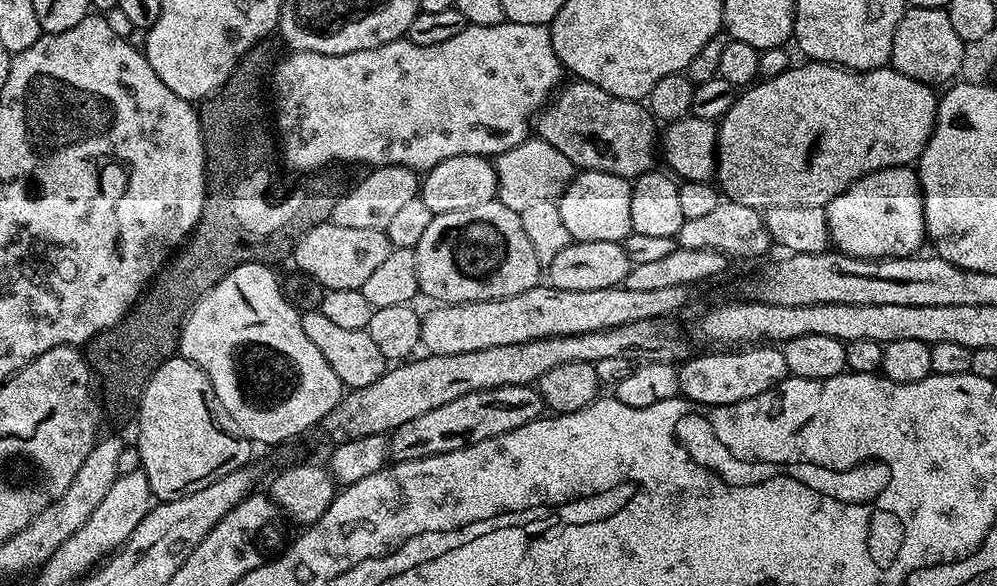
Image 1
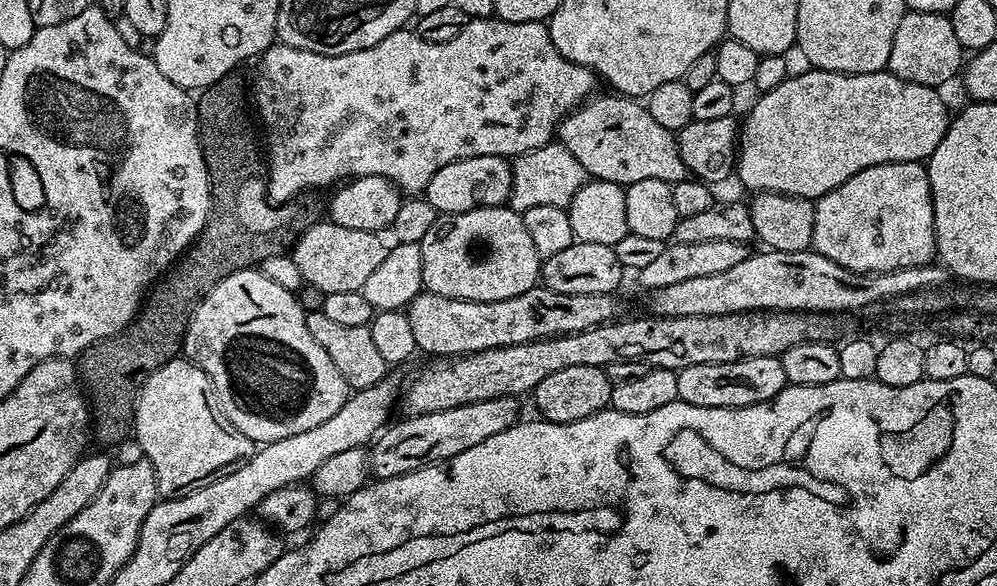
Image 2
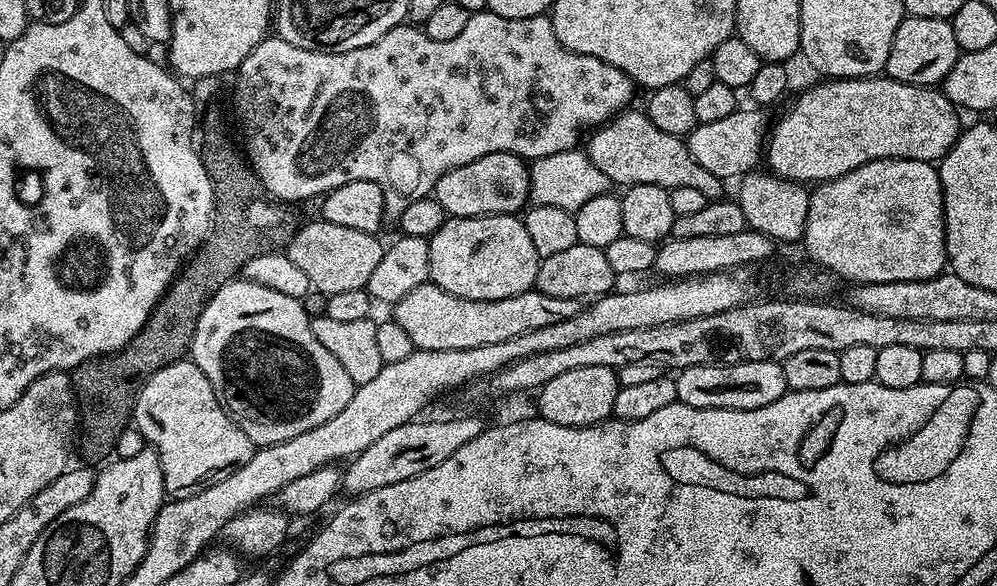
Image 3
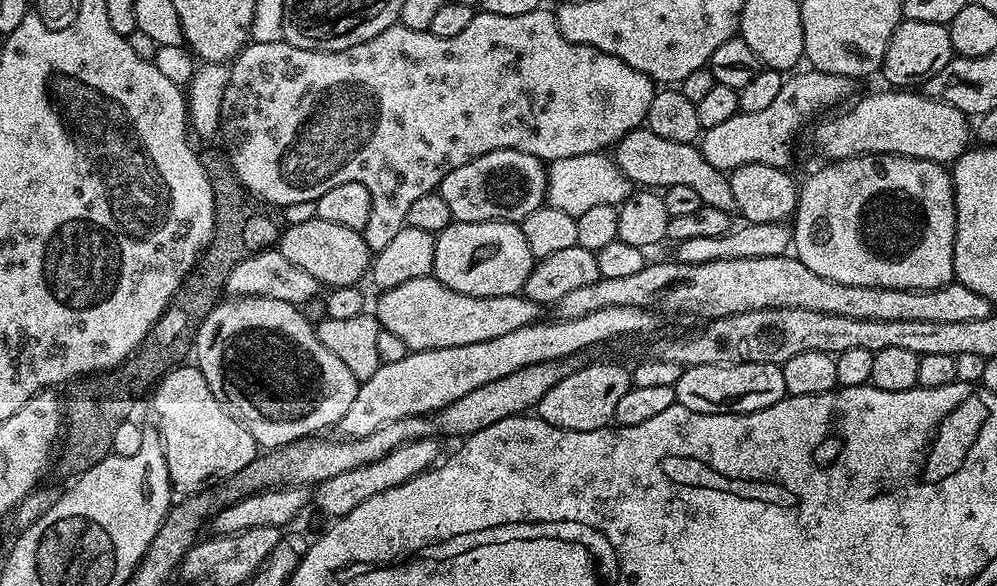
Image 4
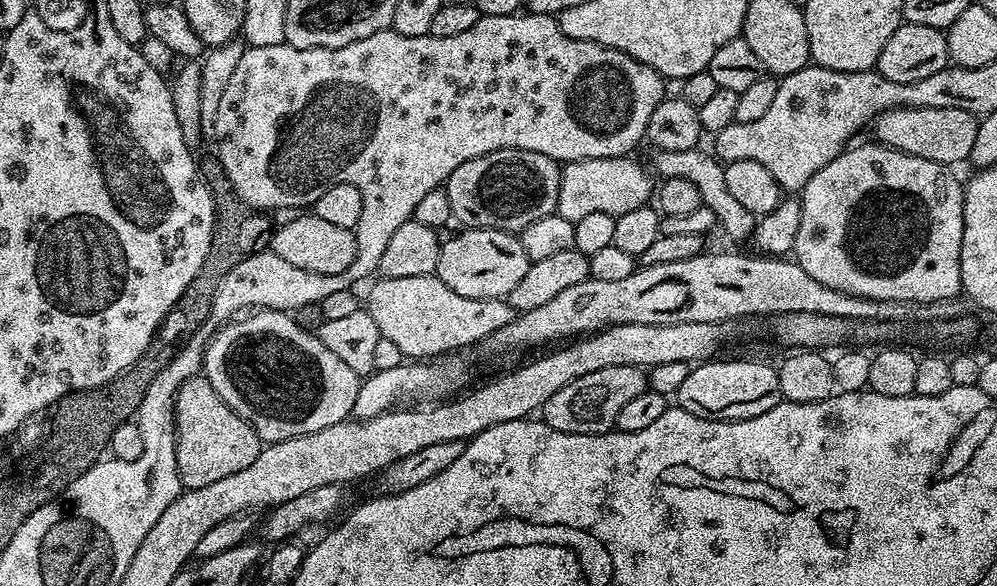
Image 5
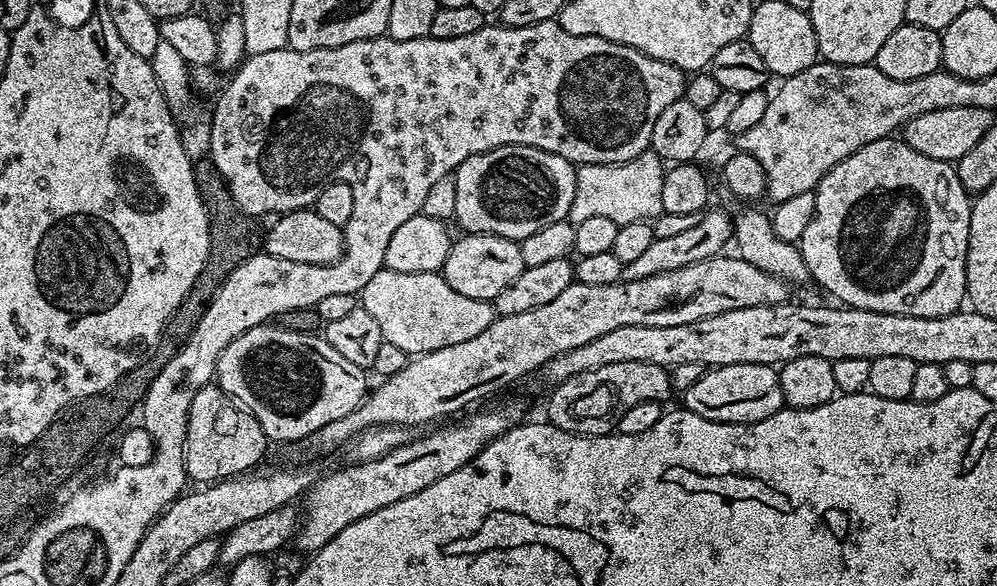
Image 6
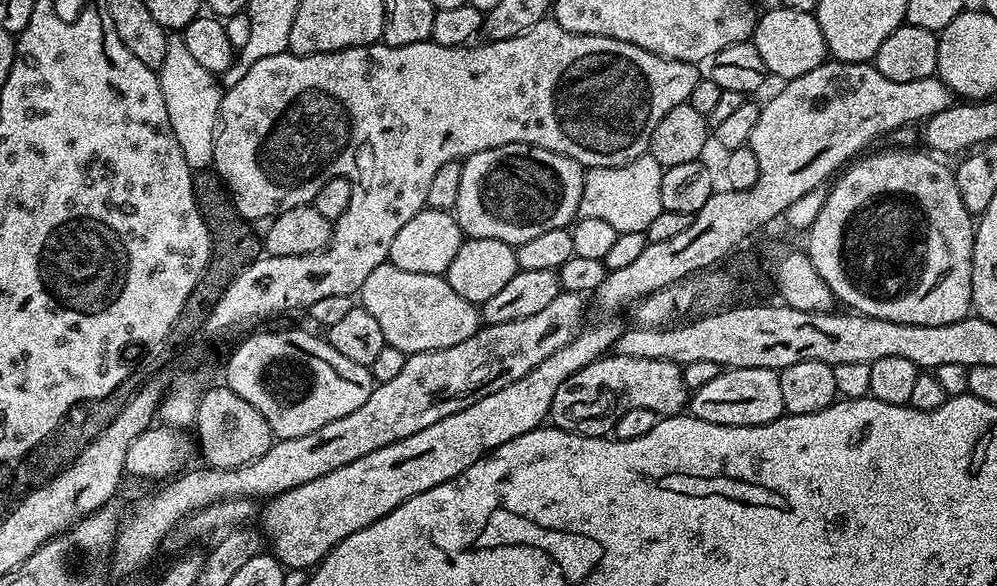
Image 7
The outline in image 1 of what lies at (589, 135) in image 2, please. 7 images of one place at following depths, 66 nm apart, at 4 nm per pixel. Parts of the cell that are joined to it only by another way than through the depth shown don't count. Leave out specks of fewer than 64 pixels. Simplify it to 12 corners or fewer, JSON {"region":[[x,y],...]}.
{"region":[[571,81],[541,109],[539,136],[575,169],[651,171],[655,117]]}

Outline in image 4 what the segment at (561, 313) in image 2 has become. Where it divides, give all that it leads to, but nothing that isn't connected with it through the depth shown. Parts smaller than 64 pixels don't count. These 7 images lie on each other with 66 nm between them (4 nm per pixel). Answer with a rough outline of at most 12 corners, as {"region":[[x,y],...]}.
{"region":[[435,276],[379,293],[381,329],[409,352],[535,324],[524,295],[467,296]]}

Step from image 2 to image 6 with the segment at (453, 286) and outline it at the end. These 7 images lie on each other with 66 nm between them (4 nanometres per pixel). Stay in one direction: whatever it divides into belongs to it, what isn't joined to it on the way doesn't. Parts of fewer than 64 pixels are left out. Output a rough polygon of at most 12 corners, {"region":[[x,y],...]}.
{"region":[[464,234],[444,280],[495,301],[525,268],[519,243]]}

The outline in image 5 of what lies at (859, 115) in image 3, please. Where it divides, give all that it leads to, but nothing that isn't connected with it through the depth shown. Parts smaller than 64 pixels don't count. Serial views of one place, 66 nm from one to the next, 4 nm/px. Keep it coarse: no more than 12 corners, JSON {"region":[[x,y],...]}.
{"region":[[891,108],[874,121],[887,148],[957,166],[980,120],[953,108]]}

